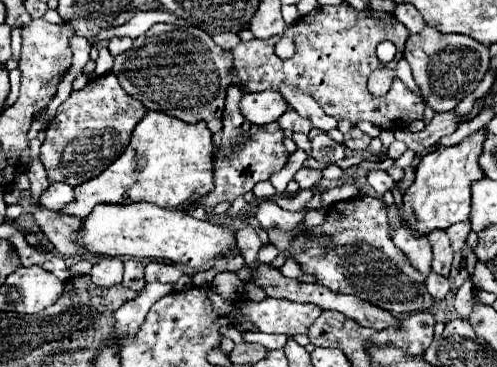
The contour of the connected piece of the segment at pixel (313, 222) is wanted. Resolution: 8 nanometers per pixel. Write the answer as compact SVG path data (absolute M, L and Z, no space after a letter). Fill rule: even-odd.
M308 210L304 216L304 223L308 224L308 227L319 226L324 223L326 217L326 211L320 210Z

